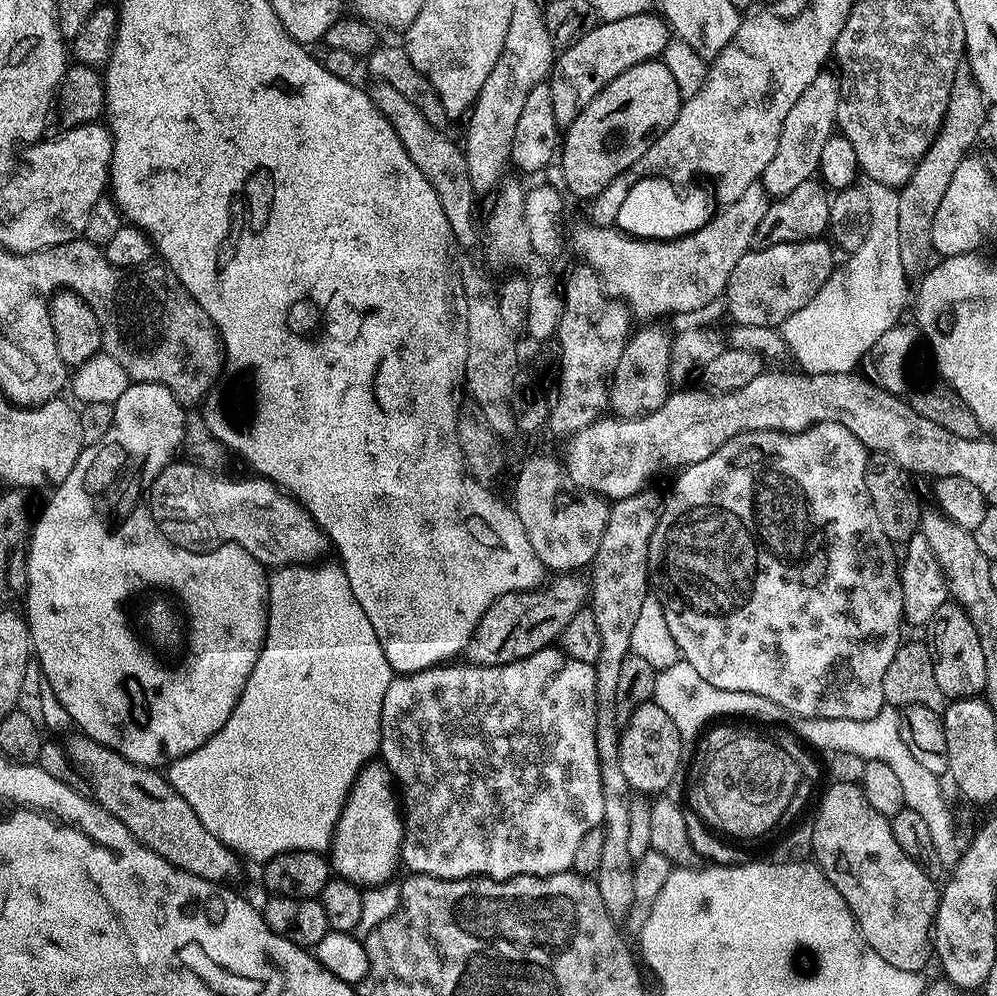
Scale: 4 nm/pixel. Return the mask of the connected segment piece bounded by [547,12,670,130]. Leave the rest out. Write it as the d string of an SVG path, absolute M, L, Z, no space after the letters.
M647 12L634 14L634 18L618 18L618 22L597 23L588 34L555 57L547 81L550 98L554 98L554 118L561 130L567 130L582 114L582 110L618 74L636 66L638 62L663 57L670 39L670 28L659 15Z

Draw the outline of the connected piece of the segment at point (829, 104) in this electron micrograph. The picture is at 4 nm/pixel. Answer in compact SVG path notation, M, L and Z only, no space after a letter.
M815 84L802 90L782 124L782 134L779 135L774 157L771 158L760 179L769 195L778 197L789 193L790 190L794 190L795 186L800 186L802 182L811 179L817 173L824 144L834 132L839 105L839 85Z

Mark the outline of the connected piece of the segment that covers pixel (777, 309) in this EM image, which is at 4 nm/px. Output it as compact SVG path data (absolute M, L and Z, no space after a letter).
M827 239L782 242L778 246L752 248L738 258L724 287L723 301L732 324L766 326L779 329L790 314L802 310L818 290L832 277L838 260L832 257L834 248Z

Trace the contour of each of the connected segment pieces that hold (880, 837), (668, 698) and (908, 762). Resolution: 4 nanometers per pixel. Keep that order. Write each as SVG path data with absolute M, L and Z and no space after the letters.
M829 783L827 787L820 805L814 808L819 824L811 828L816 864L846 900L866 942L886 962L890 962L890 966L898 966L898 970L923 973L928 964L928 956L930 960L934 952L934 925L941 889L905 854L902 846L898 846L891 819L870 806L860 784Z
M682 658L674 666L657 671L652 700L662 706L666 714L670 714L670 722L678 726L678 734L684 742L694 739L703 730L704 724L711 725L716 722L711 720L716 720L719 716L764 716L768 712L770 719L785 720L800 736L810 735L814 728L813 721L787 712L785 708L770 703L766 698L734 690L718 690L718 686L710 686L710 682L706 682L706 678L702 678L702 674L698 674L698 670L694 670L694 666L690 666Z
M886 706L874 714L874 718L859 720L858 718L830 718L826 722L828 728L827 750L846 750L846 754L858 754L864 761L877 760L886 762L899 779L905 798L904 807L914 810L926 822L930 829L930 839L934 841L934 850L938 850L938 862L942 862L945 873L950 874L960 861L962 844L956 841L956 824L952 821L952 812L944 801L944 792L940 789L941 777L930 774L926 766L920 765L914 754L902 742L900 729L900 709Z

